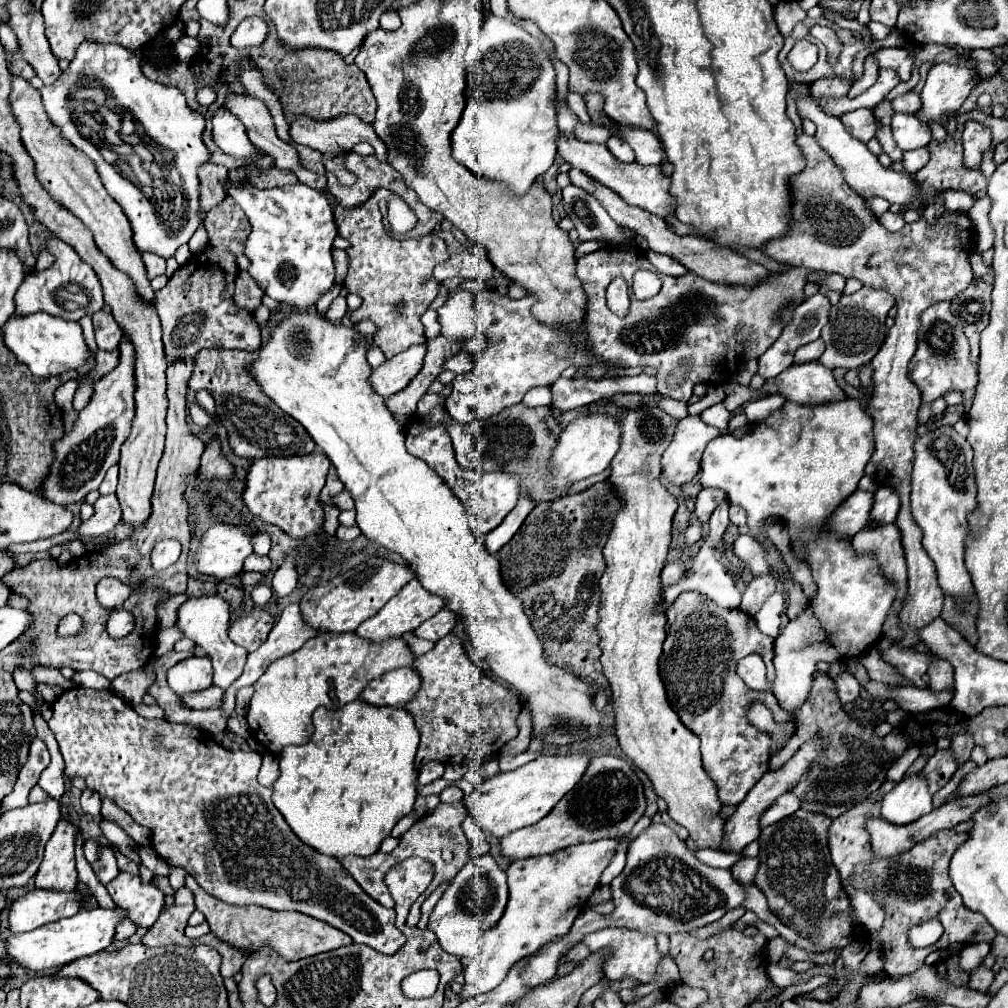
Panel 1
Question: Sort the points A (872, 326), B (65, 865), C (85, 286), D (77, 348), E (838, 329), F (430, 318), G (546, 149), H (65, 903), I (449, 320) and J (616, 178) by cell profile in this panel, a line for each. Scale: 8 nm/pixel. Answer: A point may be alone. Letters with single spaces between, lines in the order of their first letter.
A E
B
C
D
F
G
H
I
J

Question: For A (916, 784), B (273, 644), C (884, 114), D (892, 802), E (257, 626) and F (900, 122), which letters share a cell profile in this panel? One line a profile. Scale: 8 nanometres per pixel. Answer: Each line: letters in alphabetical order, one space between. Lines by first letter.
A D
B
C
E
F

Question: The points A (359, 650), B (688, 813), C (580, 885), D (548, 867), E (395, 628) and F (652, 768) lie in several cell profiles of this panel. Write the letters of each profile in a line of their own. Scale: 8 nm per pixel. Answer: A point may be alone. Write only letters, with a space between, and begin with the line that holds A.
A
B F
C D
E

